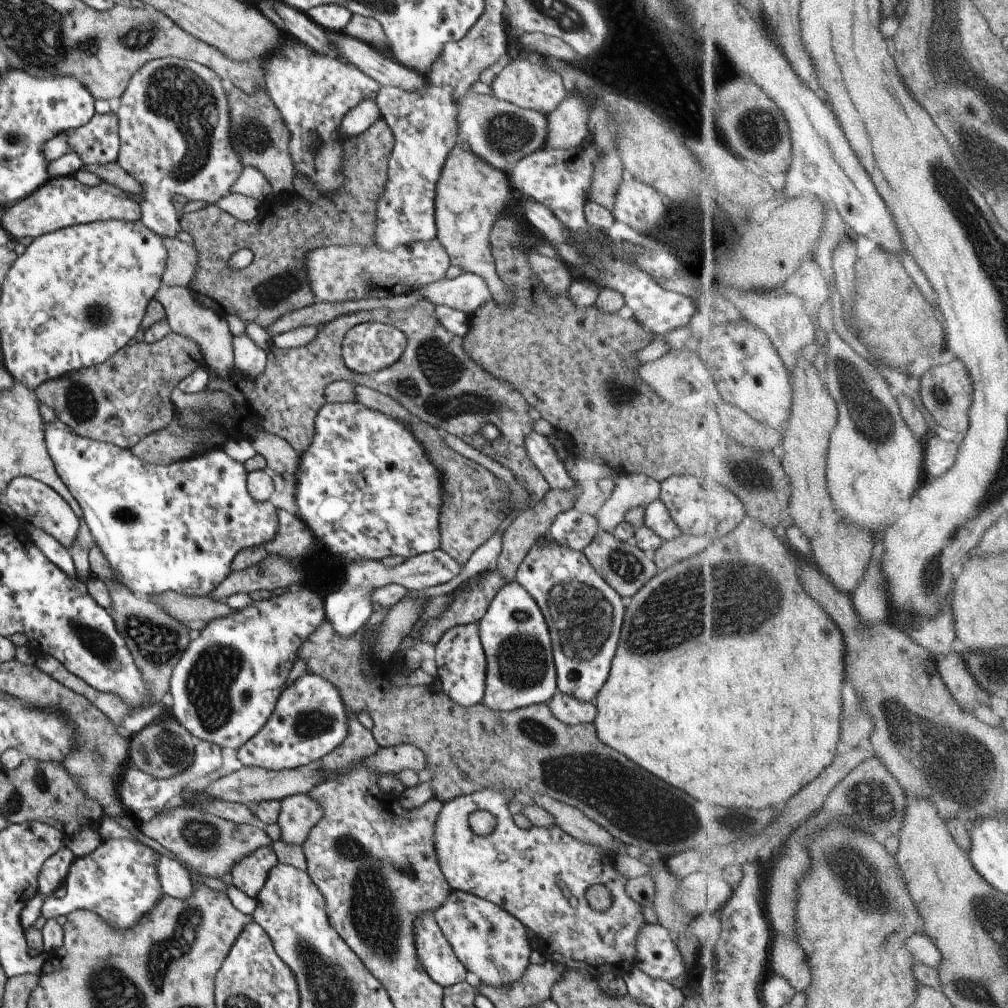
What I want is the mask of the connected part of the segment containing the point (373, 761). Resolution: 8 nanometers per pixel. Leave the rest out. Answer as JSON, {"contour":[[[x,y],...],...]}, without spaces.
{"contour":[[[401,743],[392,747],[379,747],[364,760],[364,764],[371,771],[380,774],[395,774],[399,769],[406,768],[418,773],[421,769],[426,768],[426,756],[414,744]]]}

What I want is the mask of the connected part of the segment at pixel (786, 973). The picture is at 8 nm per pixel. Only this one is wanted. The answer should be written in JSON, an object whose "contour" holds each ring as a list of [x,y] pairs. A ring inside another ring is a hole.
{"contour":[[[775,932],[770,950],[775,974],[784,976],[799,991],[812,984],[812,970],[803,947],[797,940]]]}

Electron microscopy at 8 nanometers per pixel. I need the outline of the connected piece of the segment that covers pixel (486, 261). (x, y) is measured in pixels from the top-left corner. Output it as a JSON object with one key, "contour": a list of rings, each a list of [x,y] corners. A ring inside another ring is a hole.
{"contour":[[[457,143],[443,163],[434,190],[436,239],[447,253],[449,264],[457,266],[462,273],[482,278],[502,309],[508,308],[514,295],[496,275],[489,236],[495,217],[509,200],[509,188],[505,174],[489,166],[476,154],[463,150],[461,144]]]}

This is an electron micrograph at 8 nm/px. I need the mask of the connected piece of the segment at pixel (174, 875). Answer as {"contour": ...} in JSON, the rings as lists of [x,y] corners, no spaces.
{"contour":[[[158,854],[156,867],[161,890],[165,895],[174,899],[186,899],[193,894],[192,878],[179,862]]]}

